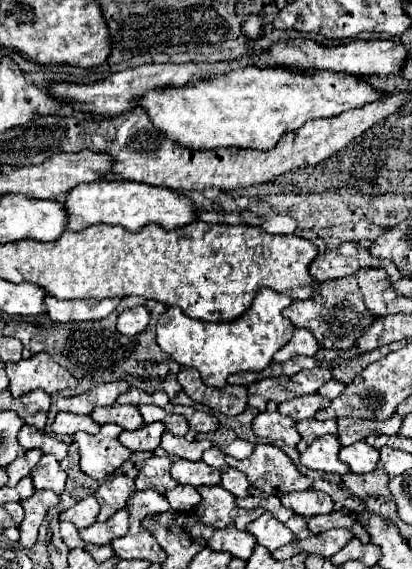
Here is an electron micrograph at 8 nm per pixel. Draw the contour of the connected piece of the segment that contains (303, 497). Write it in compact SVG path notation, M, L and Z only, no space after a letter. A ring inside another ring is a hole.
M305 490L305 492L291 492L281 498L281 504L285 508L291 508L295 514L311 518L317 514L329 514L333 510L333 500L315 490Z

